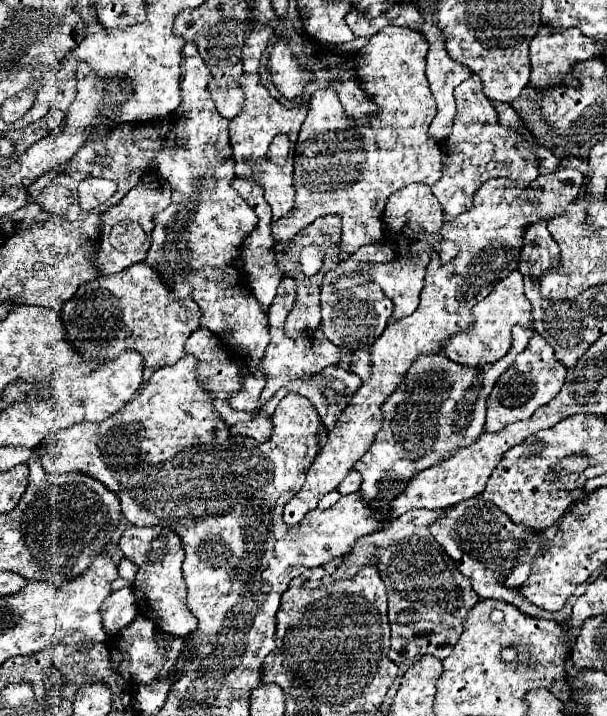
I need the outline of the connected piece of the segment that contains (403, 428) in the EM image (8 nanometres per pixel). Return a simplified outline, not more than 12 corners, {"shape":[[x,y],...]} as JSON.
{"shape":[[441,354],[413,362],[383,404],[383,430],[355,462],[363,500],[411,474],[483,432],[507,358],[481,370]]}

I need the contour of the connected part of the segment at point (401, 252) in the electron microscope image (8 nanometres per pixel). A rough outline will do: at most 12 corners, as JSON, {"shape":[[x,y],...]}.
{"shape":[[431,188],[391,194],[381,216],[395,258],[335,286],[379,284],[395,322],[417,310],[431,254],[459,248],[441,238]]}

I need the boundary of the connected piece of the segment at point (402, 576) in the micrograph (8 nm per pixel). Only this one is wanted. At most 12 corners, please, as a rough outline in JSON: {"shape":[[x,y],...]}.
{"shape":[[409,510],[361,538],[389,592],[393,662],[445,660],[471,582],[431,538],[443,510]]}

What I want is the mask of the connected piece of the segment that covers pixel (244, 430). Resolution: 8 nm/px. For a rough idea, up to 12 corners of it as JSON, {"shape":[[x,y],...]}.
{"shape":[[259,412],[249,422],[237,422],[229,430],[233,438],[267,442],[273,434],[271,416]]}

